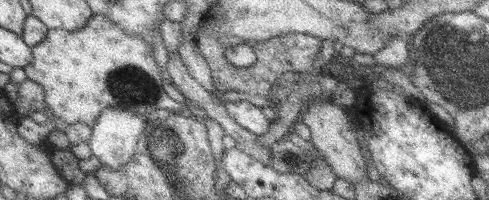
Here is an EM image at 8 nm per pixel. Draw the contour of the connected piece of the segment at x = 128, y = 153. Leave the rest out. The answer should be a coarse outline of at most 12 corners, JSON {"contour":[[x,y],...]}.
{"contour":[[107,106],[88,142],[110,170],[135,155],[147,119]]}

